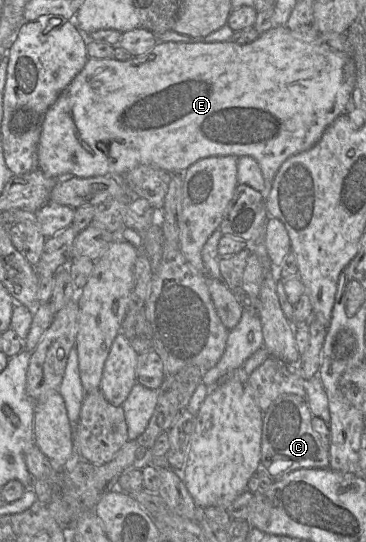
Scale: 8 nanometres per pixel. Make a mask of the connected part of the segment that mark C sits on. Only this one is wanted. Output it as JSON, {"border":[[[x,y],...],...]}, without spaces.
{"border":[[[294,394],[279,396],[264,412],[260,463],[276,481],[298,469],[329,467],[330,446],[322,444],[312,427],[312,417],[306,399]]]}

